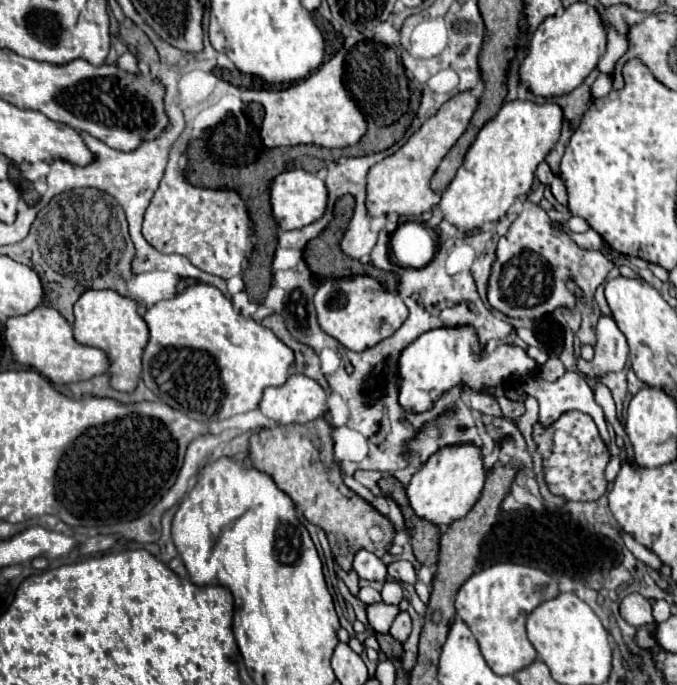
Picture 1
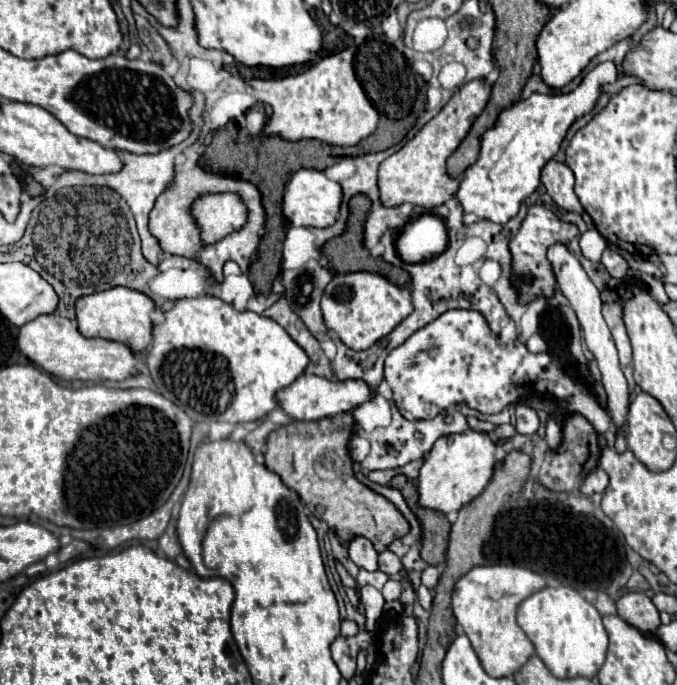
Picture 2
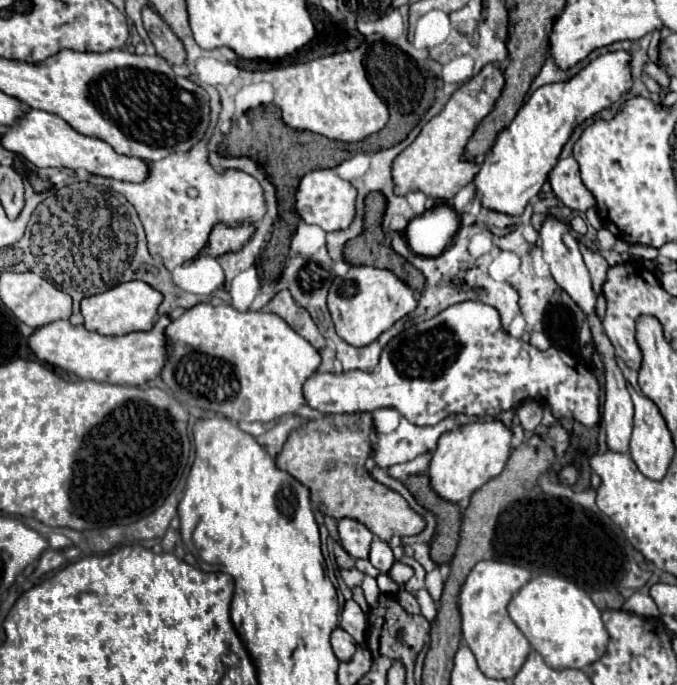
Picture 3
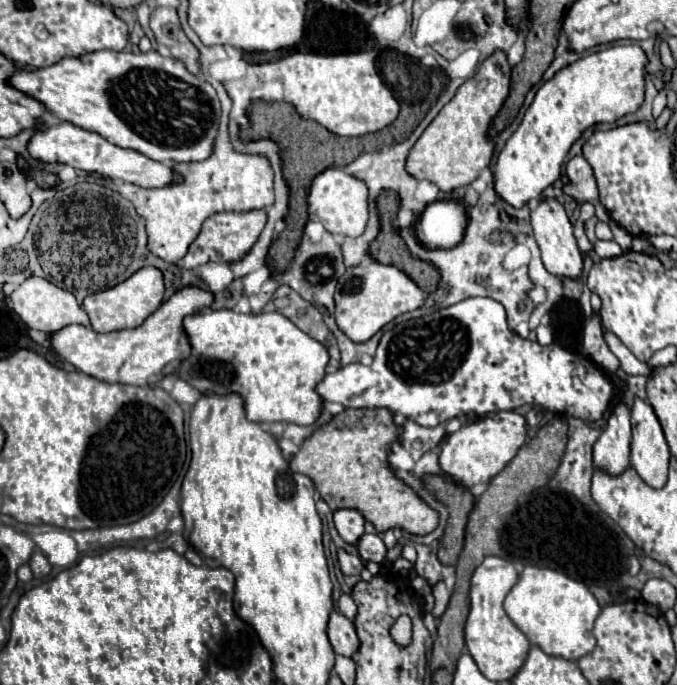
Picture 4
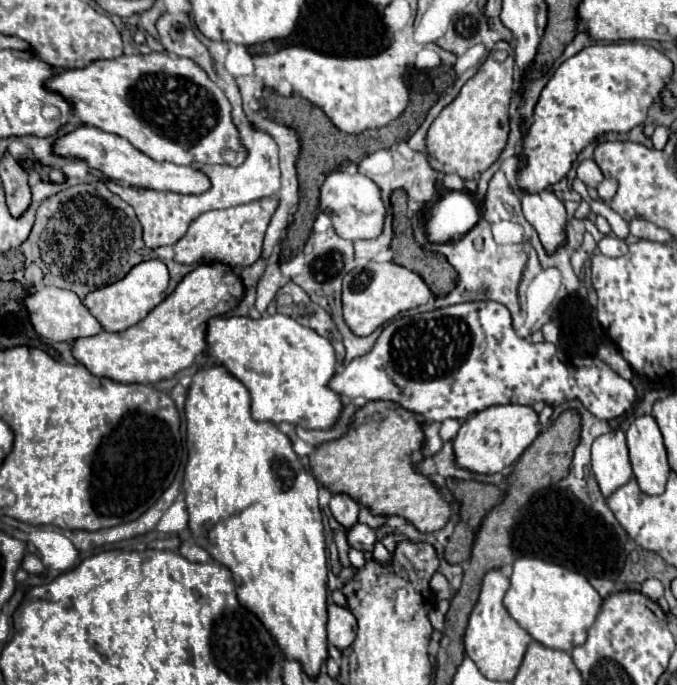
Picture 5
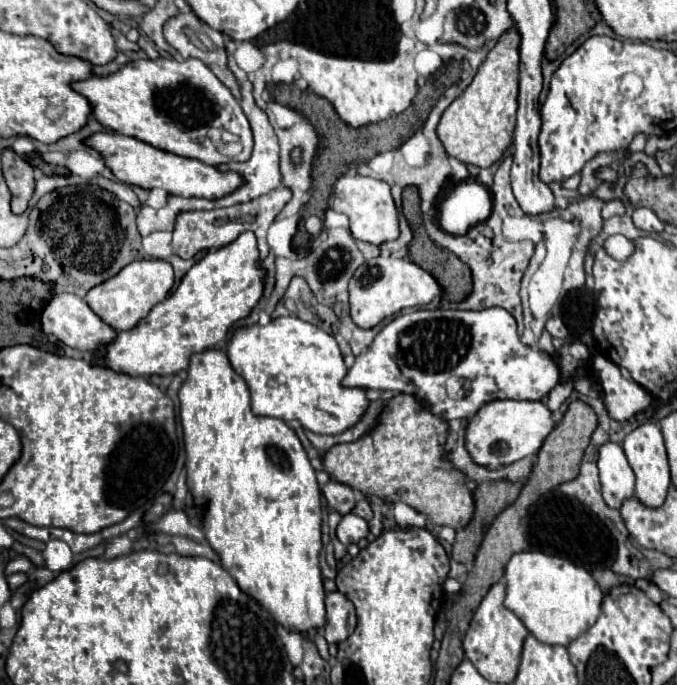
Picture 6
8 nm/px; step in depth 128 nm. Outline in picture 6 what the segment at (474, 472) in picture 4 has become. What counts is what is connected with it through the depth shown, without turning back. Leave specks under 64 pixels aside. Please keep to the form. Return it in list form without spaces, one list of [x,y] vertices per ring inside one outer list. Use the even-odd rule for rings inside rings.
[[[492,400],[484,404],[466,428],[466,448],[476,464],[486,468],[502,468],[526,456],[534,456],[544,444],[548,432],[556,426],[550,408],[540,400]]]

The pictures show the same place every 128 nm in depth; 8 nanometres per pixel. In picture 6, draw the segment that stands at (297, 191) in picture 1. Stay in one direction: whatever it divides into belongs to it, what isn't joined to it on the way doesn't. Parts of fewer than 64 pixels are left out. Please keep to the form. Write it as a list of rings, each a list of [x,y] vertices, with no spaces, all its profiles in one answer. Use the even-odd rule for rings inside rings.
[[[358,166],[350,167],[342,178],[338,178],[338,182],[334,184],[334,194],[330,198],[330,208],[344,212],[350,218],[350,232],[356,240],[370,244],[384,244],[400,236],[398,210],[392,200],[390,186],[382,180],[360,176]]]

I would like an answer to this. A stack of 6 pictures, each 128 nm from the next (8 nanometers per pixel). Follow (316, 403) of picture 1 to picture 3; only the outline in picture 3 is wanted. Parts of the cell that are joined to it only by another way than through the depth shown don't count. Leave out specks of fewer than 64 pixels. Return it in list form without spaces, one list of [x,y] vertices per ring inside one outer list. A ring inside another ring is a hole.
[[[480,300],[452,304],[434,318],[402,330],[384,346],[380,362],[372,372],[348,370],[340,374],[312,374],[304,384],[304,398],[312,408],[324,414],[396,408],[408,422],[416,426],[434,426],[452,414],[494,418],[504,410],[520,406],[524,400],[546,402],[554,418],[574,418],[584,426],[596,426],[600,422],[600,384],[586,364],[576,362],[564,350],[554,346],[548,350],[538,350],[524,340],[512,338],[502,330],[496,308]]]

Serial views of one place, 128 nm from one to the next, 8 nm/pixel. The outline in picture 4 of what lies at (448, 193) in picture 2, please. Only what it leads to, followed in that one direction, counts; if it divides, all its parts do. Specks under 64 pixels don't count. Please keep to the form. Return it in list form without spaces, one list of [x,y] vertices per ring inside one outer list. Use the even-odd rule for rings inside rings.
[[[500,50],[480,64],[474,78],[466,80],[458,88],[456,96],[440,110],[440,114],[418,138],[406,162],[406,168],[412,176],[420,180],[432,180],[442,192],[452,192],[476,180],[480,172],[490,166],[494,156],[494,140],[488,136],[488,128],[508,96],[510,72],[512,66],[506,60],[506,52]]]

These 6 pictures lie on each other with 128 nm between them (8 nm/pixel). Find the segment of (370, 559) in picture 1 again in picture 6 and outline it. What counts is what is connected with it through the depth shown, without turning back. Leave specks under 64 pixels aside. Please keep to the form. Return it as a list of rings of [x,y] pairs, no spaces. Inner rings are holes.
[[[330,480],[322,488],[322,492],[324,492],[324,498],[326,498],[328,506],[334,508],[334,510],[338,510],[342,516],[348,514],[354,508],[354,490],[350,486],[340,484],[336,480]]]

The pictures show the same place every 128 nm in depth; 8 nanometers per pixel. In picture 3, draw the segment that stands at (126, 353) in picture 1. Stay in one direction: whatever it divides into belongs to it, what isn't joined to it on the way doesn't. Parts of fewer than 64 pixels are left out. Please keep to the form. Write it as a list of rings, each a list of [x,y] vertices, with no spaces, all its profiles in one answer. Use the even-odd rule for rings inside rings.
[[[132,280],[132,282],[118,284],[108,292],[84,298],[80,302],[80,310],[84,316],[86,330],[106,334],[106,336],[122,336],[136,330],[150,330],[160,302],[162,302],[162,294],[156,292],[156,288],[152,288],[150,284],[144,284],[142,280]]]

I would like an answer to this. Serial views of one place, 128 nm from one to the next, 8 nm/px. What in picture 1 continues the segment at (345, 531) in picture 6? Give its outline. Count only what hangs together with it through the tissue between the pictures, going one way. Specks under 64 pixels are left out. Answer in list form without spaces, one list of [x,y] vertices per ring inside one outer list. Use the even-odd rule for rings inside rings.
[[[394,560],[388,564],[388,576],[392,580],[398,580],[398,582],[410,582],[414,584],[416,582],[416,572],[412,568],[410,562],[406,560]]]

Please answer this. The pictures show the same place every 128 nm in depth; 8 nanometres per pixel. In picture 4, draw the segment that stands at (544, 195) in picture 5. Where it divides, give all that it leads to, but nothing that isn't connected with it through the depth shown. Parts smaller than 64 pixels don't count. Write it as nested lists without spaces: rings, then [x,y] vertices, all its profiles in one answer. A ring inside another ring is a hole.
[[[542,198],[536,208],[530,210],[530,222],[534,230],[534,238],[542,250],[542,262],[550,274],[576,278],[582,274],[582,254],[578,250],[576,238],[572,234],[572,224],[566,216],[564,206],[556,198]]]

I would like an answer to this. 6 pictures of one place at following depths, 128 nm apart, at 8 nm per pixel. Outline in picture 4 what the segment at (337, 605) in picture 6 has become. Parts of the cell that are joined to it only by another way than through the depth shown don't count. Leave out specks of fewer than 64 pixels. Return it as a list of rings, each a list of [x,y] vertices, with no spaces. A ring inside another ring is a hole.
[[[332,610],[332,614],[330,614],[328,638],[330,638],[330,644],[336,654],[352,656],[358,648],[358,636],[354,630],[354,622],[338,610]]]

